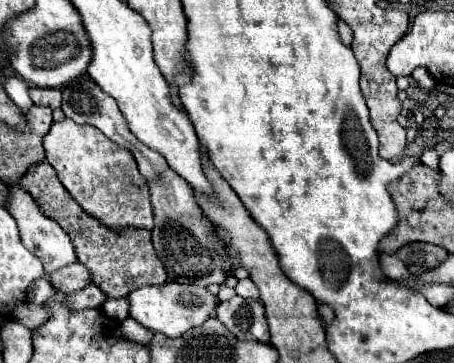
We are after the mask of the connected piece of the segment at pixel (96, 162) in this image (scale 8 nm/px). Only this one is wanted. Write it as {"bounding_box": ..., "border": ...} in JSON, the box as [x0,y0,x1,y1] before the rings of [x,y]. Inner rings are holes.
{"bounding_box":[42,118,152,230],"border":[[[70,118],[56,122],[42,140],[46,160],[56,170],[60,182],[70,196],[94,218],[106,226],[120,230],[126,226],[152,230],[152,206],[148,184],[138,172],[136,160],[128,150],[116,146],[110,138],[100,134],[94,126],[74,124]]]}

